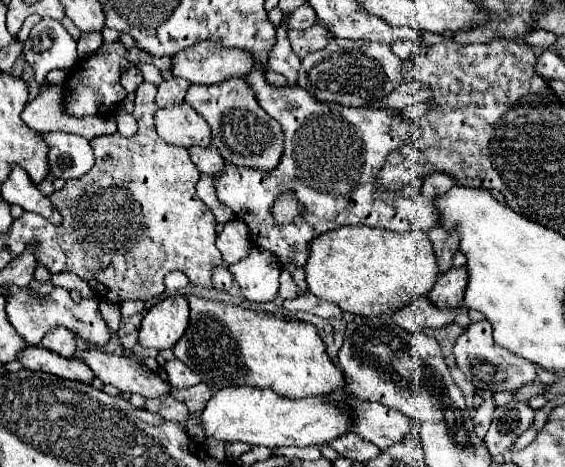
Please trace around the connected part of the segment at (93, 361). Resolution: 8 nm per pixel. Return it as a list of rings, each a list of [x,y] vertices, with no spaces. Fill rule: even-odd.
[[[97,348],[83,352],[83,362],[95,372],[99,380],[111,384],[127,394],[141,394],[145,398],[159,398],[171,394],[171,384],[161,380],[155,372],[125,356],[107,354]]]

